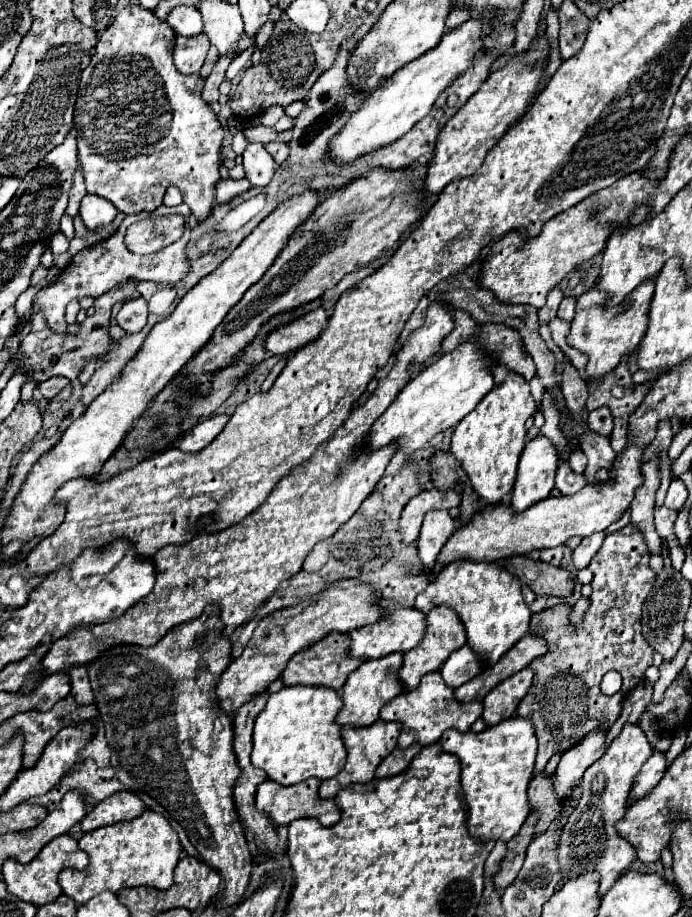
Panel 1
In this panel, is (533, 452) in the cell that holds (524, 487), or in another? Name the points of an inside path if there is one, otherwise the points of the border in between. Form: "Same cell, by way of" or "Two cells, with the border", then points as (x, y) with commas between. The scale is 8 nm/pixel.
Same cell, by way of (534, 474)

